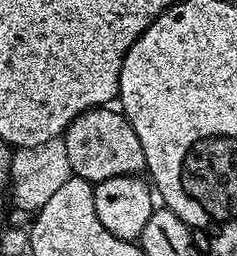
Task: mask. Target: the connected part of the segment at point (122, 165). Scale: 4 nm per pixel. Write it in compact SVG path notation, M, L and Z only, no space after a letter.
M116 107L88 109L68 124L62 134L73 174L87 181L99 183L111 177L140 175L146 166L142 155L142 143L134 135L134 127Z

